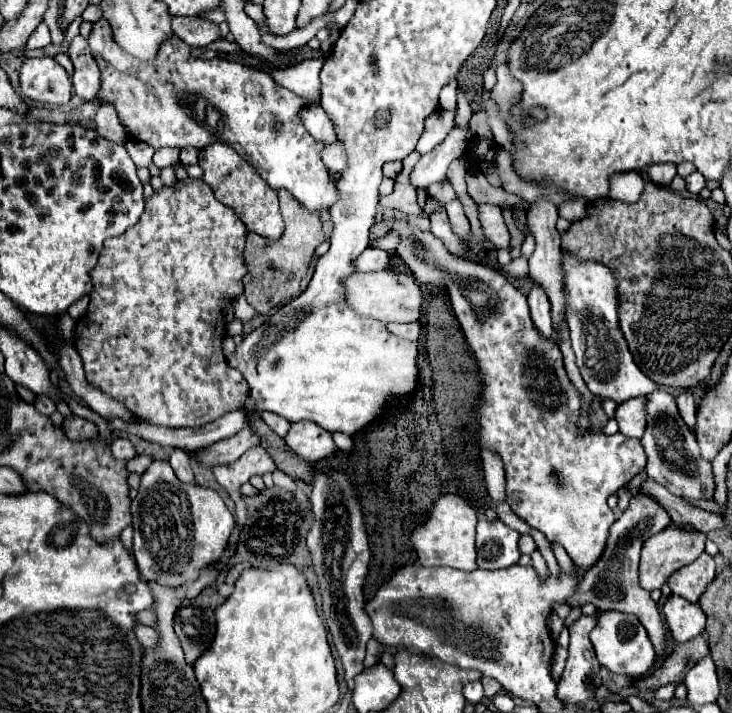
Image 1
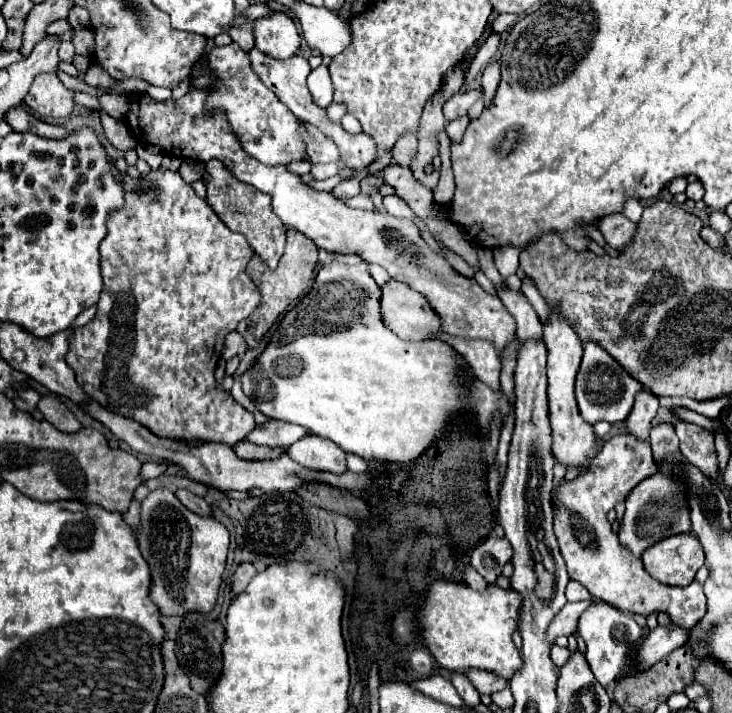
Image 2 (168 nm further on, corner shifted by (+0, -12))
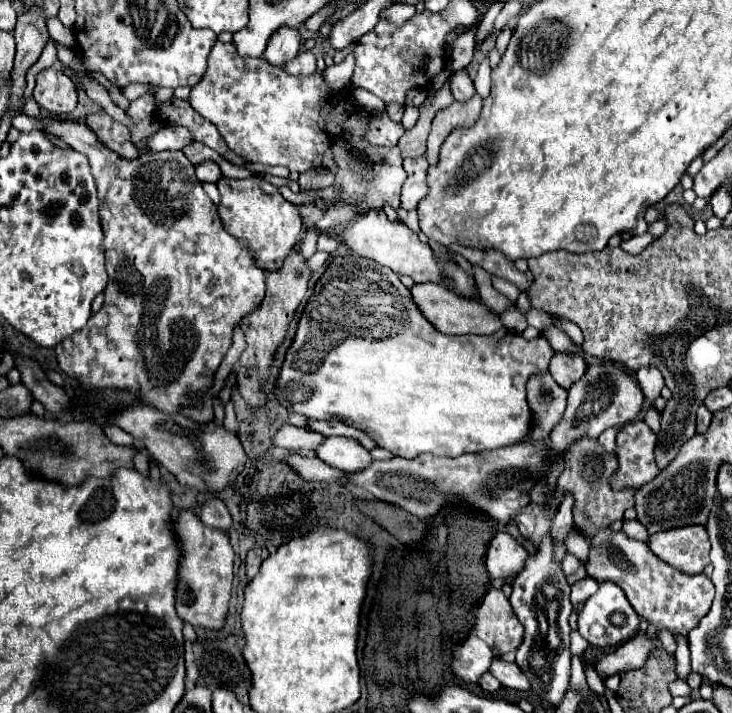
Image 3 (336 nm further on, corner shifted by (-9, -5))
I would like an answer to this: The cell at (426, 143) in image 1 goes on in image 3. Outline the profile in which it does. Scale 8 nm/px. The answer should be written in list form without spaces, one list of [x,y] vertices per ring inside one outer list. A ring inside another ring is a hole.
[[[455,71],[455,73],[451,75],[449,85],[451,85],[451,93],[453,93],[453,97],[455,97],[457,101],[465,101],[465,99],[469,99],[469,97],[475,93],[475,87],[474,84],[471,83],[471,79],[463,77],[463,81],[461,81],[461,79],[459,79],[459,71]]]

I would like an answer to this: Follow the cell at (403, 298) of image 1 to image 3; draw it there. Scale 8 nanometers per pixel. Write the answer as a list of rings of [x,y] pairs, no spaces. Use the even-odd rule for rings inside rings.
[[[419,283],[415,287],[411,287],[413,299],[417,303],[417,307],[421,309],[421,313],[433,321],[433,325],[447,335],[465,335],[465,333],[477,333],[477,335],[491,335],[499,329],[503,329],[505,325],[501,323],[499,313],[491,311],[489,307],[485,307],[483,303],[475,301],[475,299],[465,299],[461,295],[457,295],[455,291],[439,285],[439,283]]]

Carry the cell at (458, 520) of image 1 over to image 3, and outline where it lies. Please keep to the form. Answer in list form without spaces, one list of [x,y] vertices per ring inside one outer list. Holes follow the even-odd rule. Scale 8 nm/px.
[[[489,589],[477,609],[475,635],[483,639],[495,657],[515,651],[523,641],[523,625],[517,621],[509,599],[501,589]]]

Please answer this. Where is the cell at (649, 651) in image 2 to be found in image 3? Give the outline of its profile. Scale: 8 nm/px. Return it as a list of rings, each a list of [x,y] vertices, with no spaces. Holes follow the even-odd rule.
[[[639,633],[637,637],[621,645],[617,651],[601,657],[593,667],[601,679],[607,679],[615,673],[639,669],[641,665],[645,665],[645,659],[653,649],[655,649],[655,641],[649,639],[645,633]]]

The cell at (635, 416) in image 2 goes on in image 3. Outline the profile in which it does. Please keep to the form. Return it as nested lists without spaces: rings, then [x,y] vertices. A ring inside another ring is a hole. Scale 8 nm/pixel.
[[[653,367],[639,369],[639,371],[637,371],[637,379],[639,379],[639,385],[641,385],[647,401],[657,399],[659,393],[661,393],[661,389],[665,387],[663,375],[659,373],[659,369],[653,369]]]

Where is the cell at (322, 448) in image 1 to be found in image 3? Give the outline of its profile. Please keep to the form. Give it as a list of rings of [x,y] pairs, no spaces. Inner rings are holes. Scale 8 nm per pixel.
[[[327,437],[319,445],[315,455],[323,463],[327,463],[343,473],[359,473],[373,463],[369,451],[363,449],[357,441],[347,439],[347,437]]]

